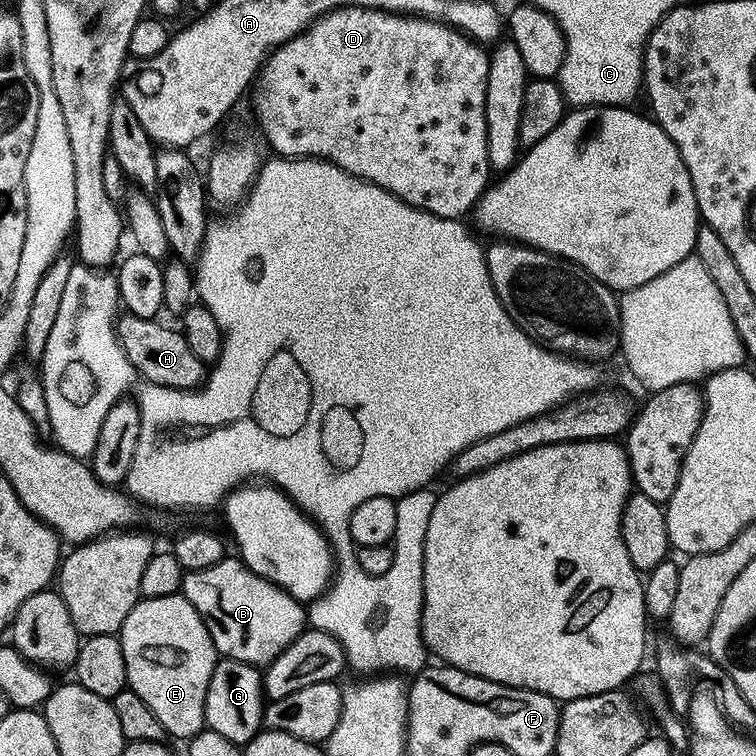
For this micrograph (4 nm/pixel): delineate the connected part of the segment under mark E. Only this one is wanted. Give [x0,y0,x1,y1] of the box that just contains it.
[118,594,218,742]

